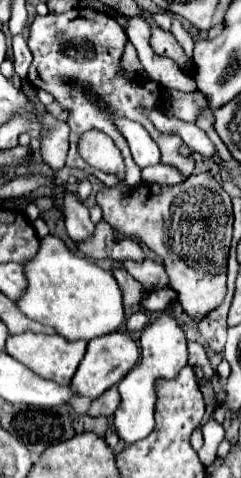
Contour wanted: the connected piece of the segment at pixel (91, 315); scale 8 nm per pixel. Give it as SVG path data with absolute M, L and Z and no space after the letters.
M47 234L39 252L23 266L27 290L17 300L17 308L31 320L53 326L65 340L91 340L115 332L123 318L121 290L113 274L95 266L87 258L73 254L59 236Z

